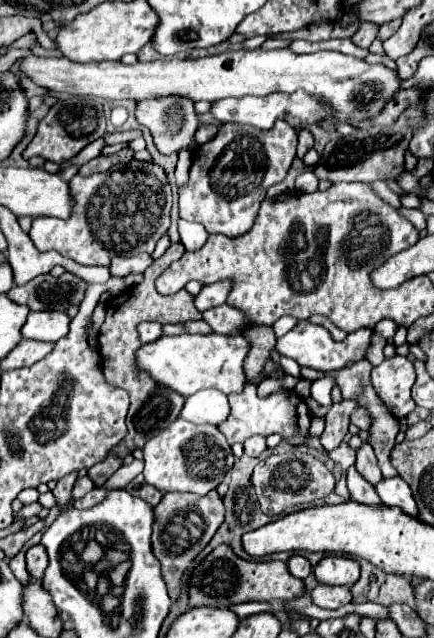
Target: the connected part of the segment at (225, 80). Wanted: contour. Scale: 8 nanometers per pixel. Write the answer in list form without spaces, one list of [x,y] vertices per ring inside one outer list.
[[[240,50],[220,52],[206,58],[186,60],[156,60],[138,62],[126,66],[122,62],[70,62],[66,58],[42,58],[24,56],[16,70],[30,78],[34,84],[56,94],[82,94],[98,96],[106,100],[146,100],[162,96],[186,96],[194,102],[208,100],[216,102],[230,96],[266,96],[270,92],[294,92],[304,90],[310,96],[322,96],[338,116],[338,122],[346,120],[372,120],[380,114],[384,104],[400,90],[396,70],[382,64],[366,64],[364,60],[352,58],[342,52],[314,52],[294,54],[292,50]]]

